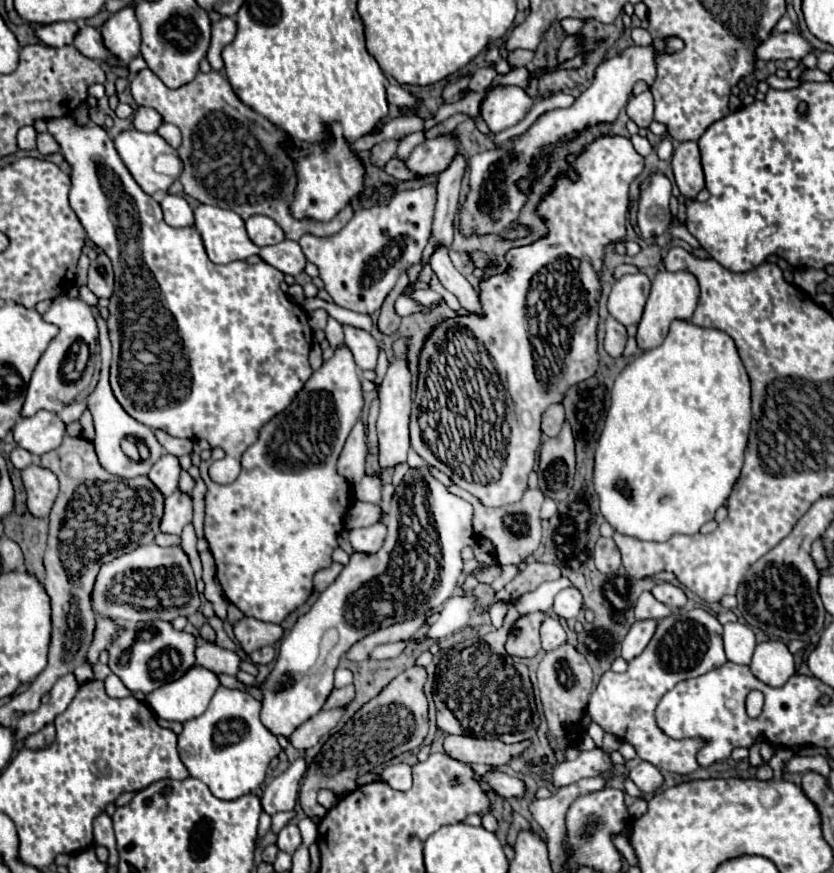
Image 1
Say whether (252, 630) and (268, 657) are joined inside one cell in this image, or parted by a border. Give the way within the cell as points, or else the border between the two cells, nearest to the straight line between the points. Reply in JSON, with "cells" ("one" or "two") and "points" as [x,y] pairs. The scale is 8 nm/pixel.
{"cells":"two","points":[[249,658],[251,656],[251,653],[258,651],[259,649],[261,649],[261,647],[275,646]]}

